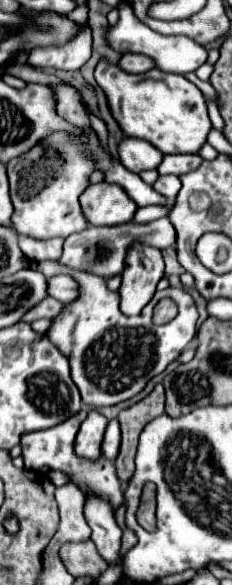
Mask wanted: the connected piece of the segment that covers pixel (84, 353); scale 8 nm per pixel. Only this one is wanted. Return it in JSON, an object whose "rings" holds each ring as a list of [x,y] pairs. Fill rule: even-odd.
{"rings":[[[32,262],[32,268],[44,276],[70,274],[80,284],[80,298],[70,302],[64,312],[52,320],[46,336],[68,356],[72,380],[80,390],[82,402],[90,408],[114,406],[142,392],[154,376],[164,372],[166,366],[182,354],[184,346],[196,334],[198,310],[184,288],[156,292],[140,316],[124,316],[118,306],[118,292],[110,292],[104,278],[88,272],[74,272],[56,262]],[[162,298],[172,298],[178,304],[178,316],[170,324],[156,326],[152,322],[152,310]]]}

